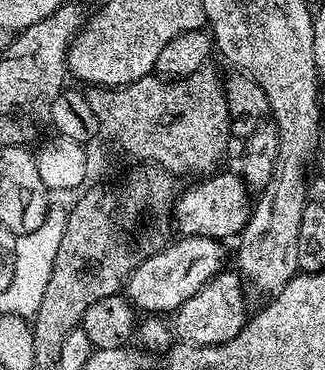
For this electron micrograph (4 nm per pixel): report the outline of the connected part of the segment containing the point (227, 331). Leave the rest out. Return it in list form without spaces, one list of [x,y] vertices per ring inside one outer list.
[[[223,270],[213,276],[207,284],[192,298],[188,298],[178,307],[178,311],[172,316],[172,332],[179,341],[195,344],[203,348],[213,344],[223,344],[232,338],[247,322],[248,311],[246,312],[246,296],[242,293],[243,281],[237,271]]]

